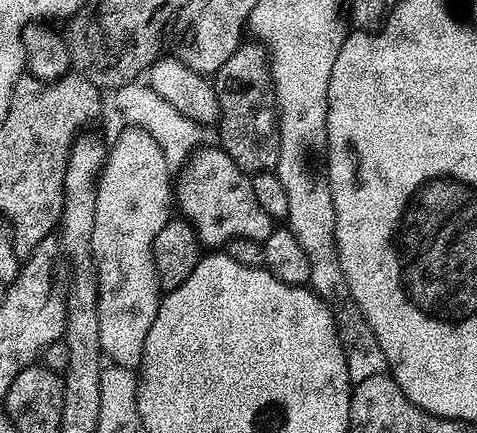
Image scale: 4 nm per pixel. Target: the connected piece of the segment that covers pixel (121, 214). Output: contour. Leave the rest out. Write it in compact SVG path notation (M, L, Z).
M124 127L121 130L121 133L116 137L116 142L111 142L108 155L104 158L104 170L100 172L100 180L96 183L92 258L96 264L96 278L98 279L98 335L100 336L101 354L111 364L120 365L124 369L136 371L140 367L142 347L144 346L146 335L150 331L150 323L154 323L154 315L158 315L158 307L162 300L162 290L156 278L156 272L154 271L152 248L154 247L154 235L158 235L158 231L162 231L162 227L166 227L166 223L174 213L174 181L170 176L170 166L166 163L166 159L162 155L162 149L158 147L158 143L154 143L154 137L152 135L147 133L145 129L137 129L135 127Z

